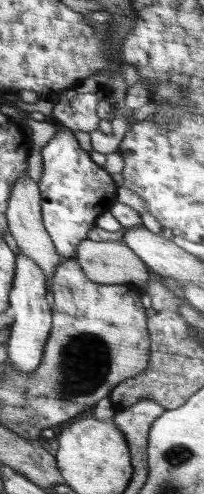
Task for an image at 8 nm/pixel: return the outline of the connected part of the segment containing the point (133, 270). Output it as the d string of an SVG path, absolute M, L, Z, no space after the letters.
M84 239L76 247L78 262L86 277L94 282L102 284L133 284L144 286L150 278L150 268L136 256L136 253L124 243L124 241L92 241Z

